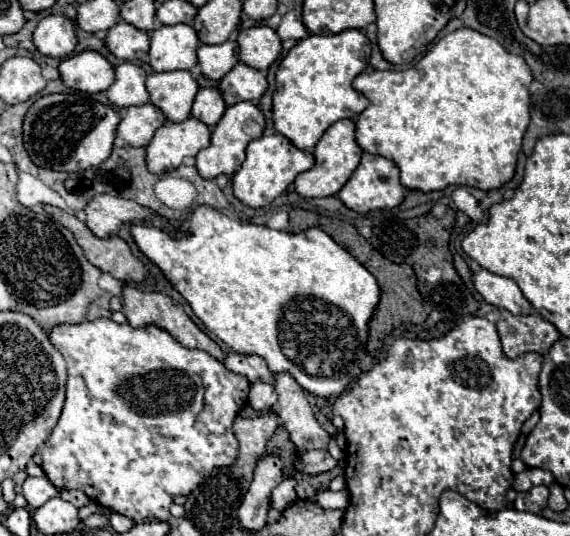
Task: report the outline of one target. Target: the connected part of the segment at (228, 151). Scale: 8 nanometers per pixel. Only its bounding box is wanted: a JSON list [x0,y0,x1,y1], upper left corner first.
[196,102,266,180]

